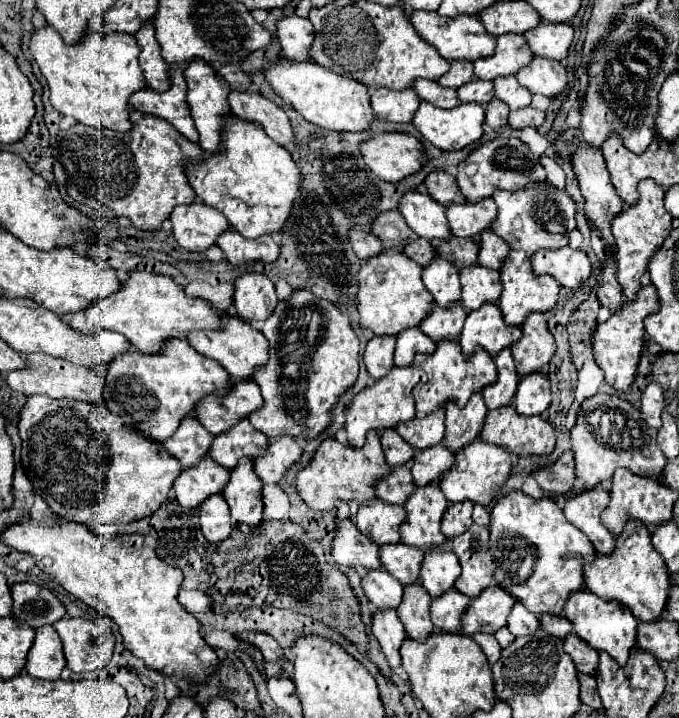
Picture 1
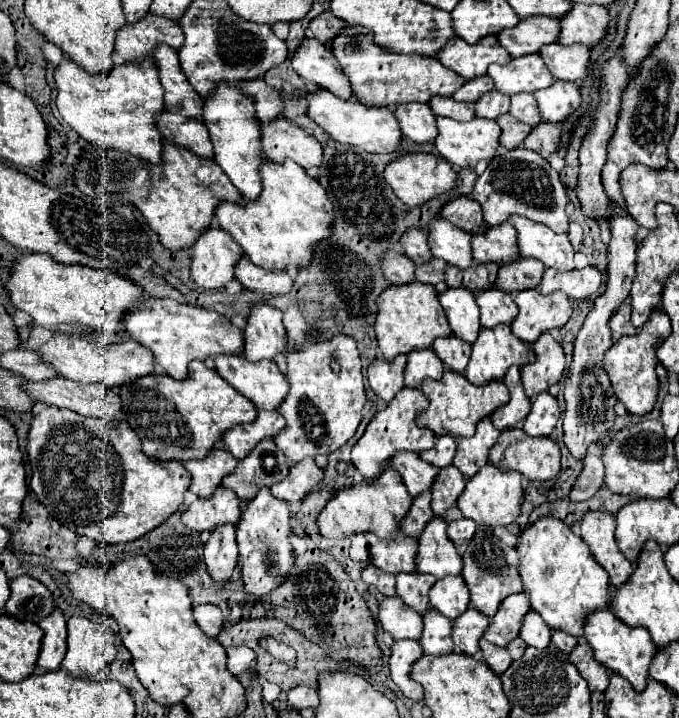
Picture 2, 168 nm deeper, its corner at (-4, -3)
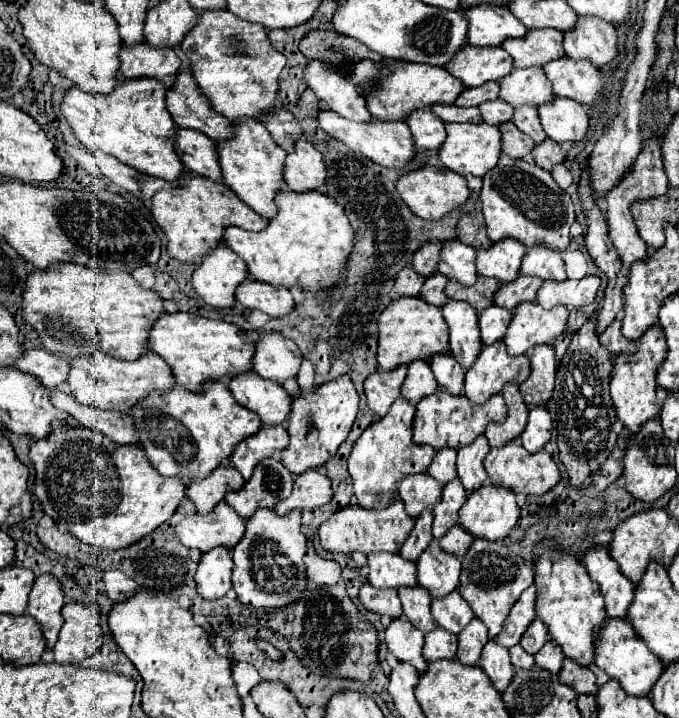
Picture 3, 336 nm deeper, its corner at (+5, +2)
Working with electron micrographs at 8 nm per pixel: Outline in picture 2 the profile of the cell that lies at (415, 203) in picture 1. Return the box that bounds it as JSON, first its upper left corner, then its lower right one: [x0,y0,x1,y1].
[428,219,474,269]

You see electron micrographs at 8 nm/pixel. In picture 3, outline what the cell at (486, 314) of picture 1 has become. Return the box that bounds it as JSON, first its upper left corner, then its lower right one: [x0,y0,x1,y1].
[463,342,531,404]

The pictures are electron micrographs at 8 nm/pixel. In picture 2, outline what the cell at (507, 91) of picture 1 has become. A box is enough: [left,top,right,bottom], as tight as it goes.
[510,93,542,127]

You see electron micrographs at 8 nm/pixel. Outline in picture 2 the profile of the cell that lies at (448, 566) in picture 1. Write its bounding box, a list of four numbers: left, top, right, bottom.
[430,577,470,619]

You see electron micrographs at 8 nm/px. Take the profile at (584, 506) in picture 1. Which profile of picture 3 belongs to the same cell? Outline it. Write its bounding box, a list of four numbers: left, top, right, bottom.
[583,544,635,618]

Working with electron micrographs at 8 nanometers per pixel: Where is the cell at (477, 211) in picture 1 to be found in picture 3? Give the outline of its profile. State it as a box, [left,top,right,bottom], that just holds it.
[477,238,525,282]

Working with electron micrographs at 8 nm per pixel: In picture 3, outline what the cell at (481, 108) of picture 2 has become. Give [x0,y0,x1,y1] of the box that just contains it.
[479,98,513,124]

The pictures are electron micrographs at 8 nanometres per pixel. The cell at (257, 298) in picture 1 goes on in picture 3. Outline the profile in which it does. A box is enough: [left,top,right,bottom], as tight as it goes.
[253,332,301,382]

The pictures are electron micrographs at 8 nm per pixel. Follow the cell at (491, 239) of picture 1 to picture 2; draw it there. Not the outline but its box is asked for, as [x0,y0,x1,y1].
[496,259,544,291]

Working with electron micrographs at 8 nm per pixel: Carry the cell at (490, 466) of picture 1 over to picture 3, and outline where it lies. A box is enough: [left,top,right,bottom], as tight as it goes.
[459,484,519,540]

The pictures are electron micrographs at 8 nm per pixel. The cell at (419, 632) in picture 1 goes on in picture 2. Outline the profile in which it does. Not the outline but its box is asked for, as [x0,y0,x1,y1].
[420,609,454,655]

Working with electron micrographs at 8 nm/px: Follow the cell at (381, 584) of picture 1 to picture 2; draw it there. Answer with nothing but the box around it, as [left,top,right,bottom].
[378,597,424,641]

